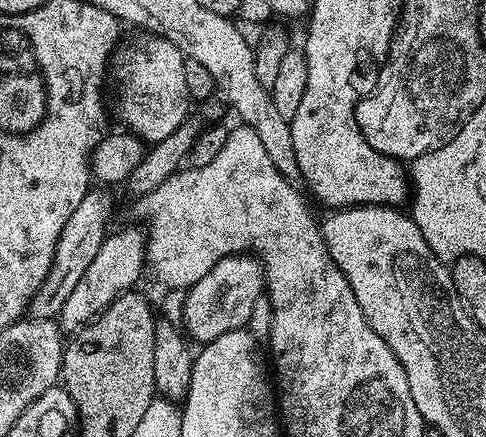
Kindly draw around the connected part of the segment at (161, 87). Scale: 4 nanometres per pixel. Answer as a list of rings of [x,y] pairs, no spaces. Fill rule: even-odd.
[[[151,35],[145,44],[148,50],[144,50],[144,54],[125,57],[126,69],[118,88],[118,116],[135,136],[156,145],[186,123],[186,111],[192,107],[192,101],[184,83],[182,51],[162,36]]]

